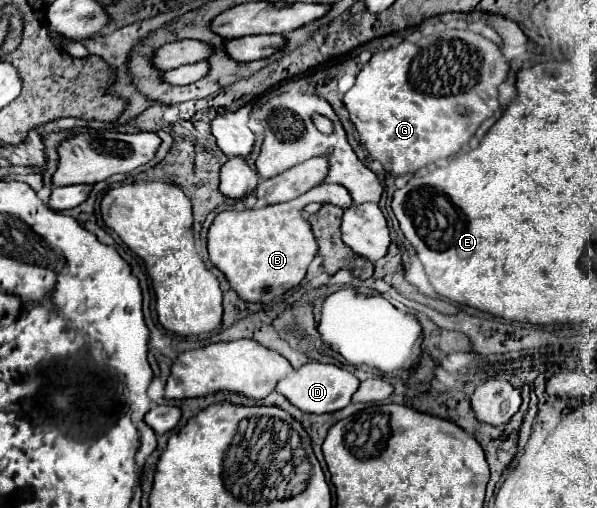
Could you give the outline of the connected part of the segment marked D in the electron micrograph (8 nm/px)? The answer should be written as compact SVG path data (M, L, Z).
M312 361L312 363L302 365L292 375L284 377L276 385L276 391L282 393L300 411L322 415L322 413L334 413L338 409L344 409L352 401L352 395L356 393L358 385L360 385L360 381L352 373L348 373L346 369L336 367L336 365L328 365L328 363Z

